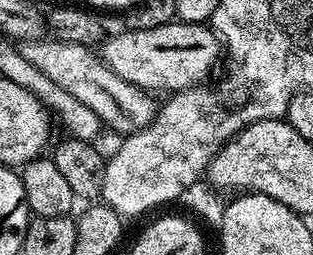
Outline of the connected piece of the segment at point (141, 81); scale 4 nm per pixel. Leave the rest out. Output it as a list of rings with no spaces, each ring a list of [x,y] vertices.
[[[172,21],[153,29],[133,31],[123,29],[120,35],[106,40],[101,47],[101,58],[121,77],[136,83],[148,93],[167,90],[167,93],[187,91],[200,86],[203,78],[221,59],[221,40],[210,26],[202,23]]]

